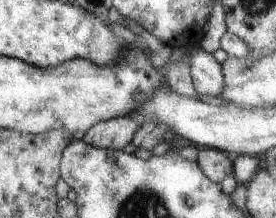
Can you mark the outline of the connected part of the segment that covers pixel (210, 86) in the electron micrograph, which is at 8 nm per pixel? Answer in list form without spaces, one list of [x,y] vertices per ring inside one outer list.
[[[195,50],[189,60],[189,72],[197,94],[217,96],[223,90],[224,77],[220,63],[207,51]]]

